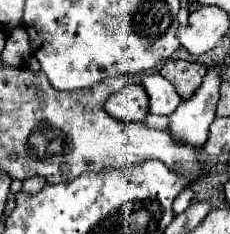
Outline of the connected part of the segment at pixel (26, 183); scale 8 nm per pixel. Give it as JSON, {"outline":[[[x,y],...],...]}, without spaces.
{"outline":[[[36,176],[30,179],[26,179],[22,182],[22,190],[26,193],[34,195],[41,191],[41,189],[46,185],[44,178]]]}

